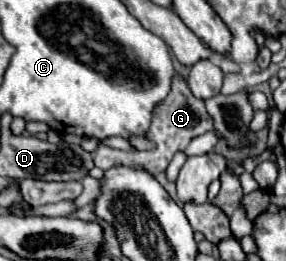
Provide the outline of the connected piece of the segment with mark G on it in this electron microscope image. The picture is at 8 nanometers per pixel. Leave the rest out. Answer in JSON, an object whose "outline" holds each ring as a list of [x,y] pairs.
{"outline":[[[175,73],[173,81],[171,81],[171,91],[155,107],[155,113],[153,113],[153,119],[151,119],[151,127],[145,133],[145,137],[149,141],[153,141],[155,149],[149,149],[149,151],[119,151],[119,149],[111,149],[111,147],[99,143],[99,149],[93,153],[95,165],[101,167],[103,171],[107,171],[111,167],[117,167],[117,165],[123,165],[123,167],[141,167],[141,169],[149,171],[151,175],[157,175],[157,173],[161,173],[161,171],[167,169],[171,157],[177,151],[185,151],[185,147],[189,145],[189,141],[195,139],[195,137],[199,137],[199,135],[203,135],[205,131],[211,131],[211,117],[205,111],[205,101],[193,97],[191,89],[187,87],[187,81],[179,73]]]}

